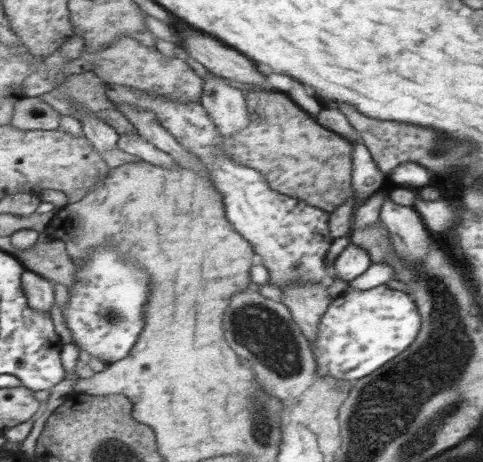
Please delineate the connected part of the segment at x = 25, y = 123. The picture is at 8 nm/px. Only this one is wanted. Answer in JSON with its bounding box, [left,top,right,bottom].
[8,96,59,130]

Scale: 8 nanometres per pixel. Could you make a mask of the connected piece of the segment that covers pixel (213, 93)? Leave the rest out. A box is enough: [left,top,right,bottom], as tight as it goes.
[199,74,249,138]

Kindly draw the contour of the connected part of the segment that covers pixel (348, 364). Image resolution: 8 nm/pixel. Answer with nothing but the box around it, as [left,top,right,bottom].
[310,284,420,382]

